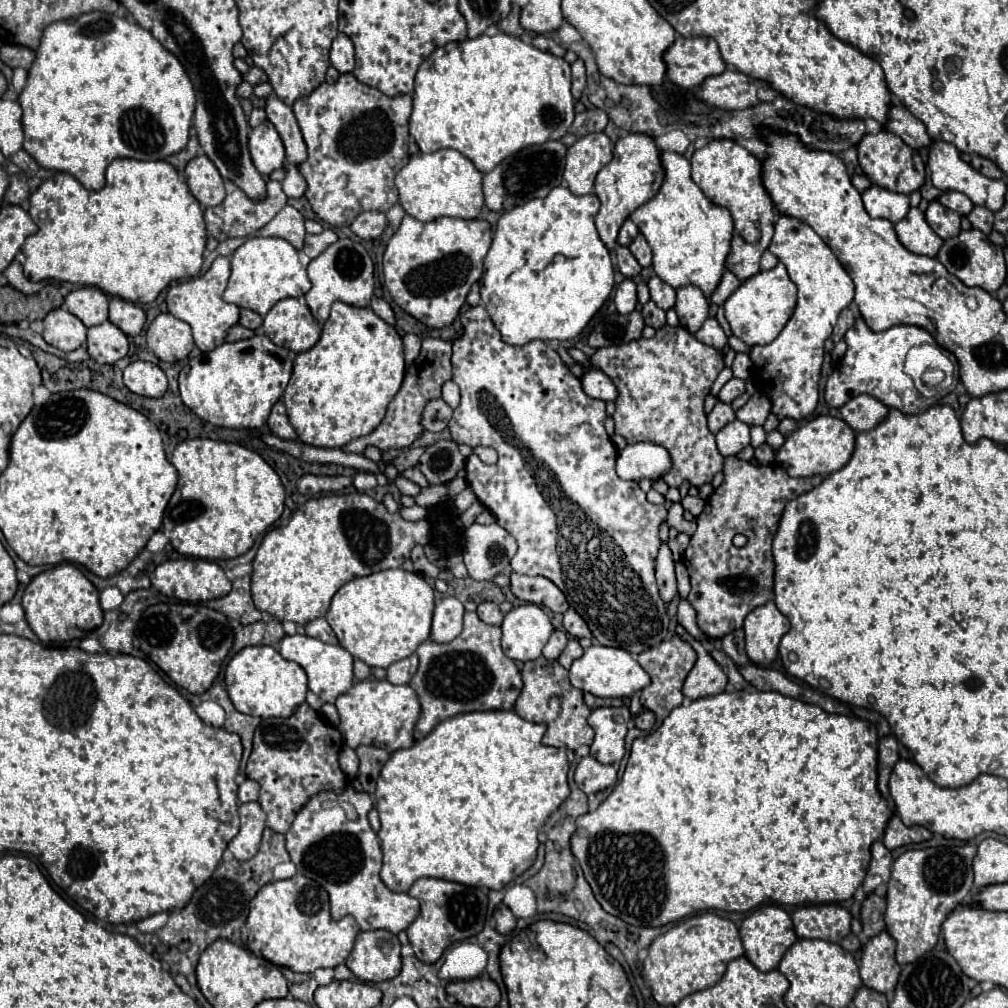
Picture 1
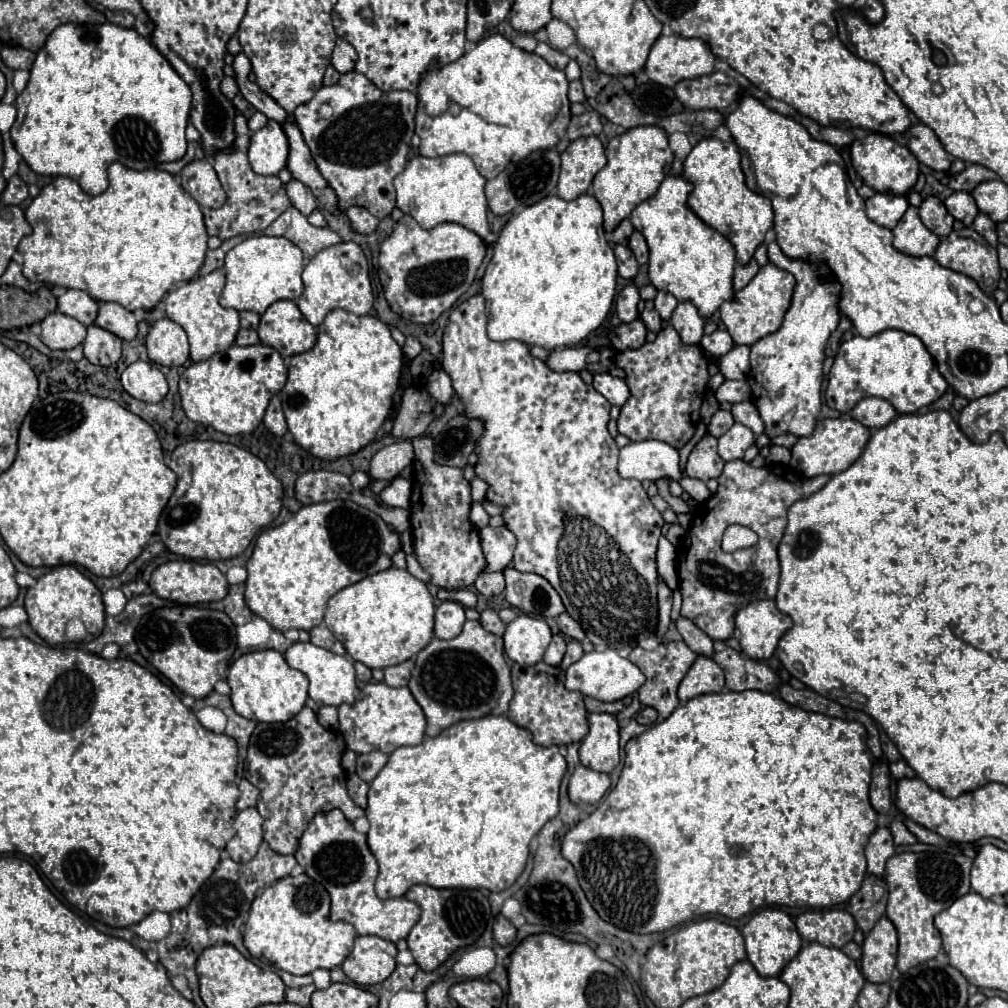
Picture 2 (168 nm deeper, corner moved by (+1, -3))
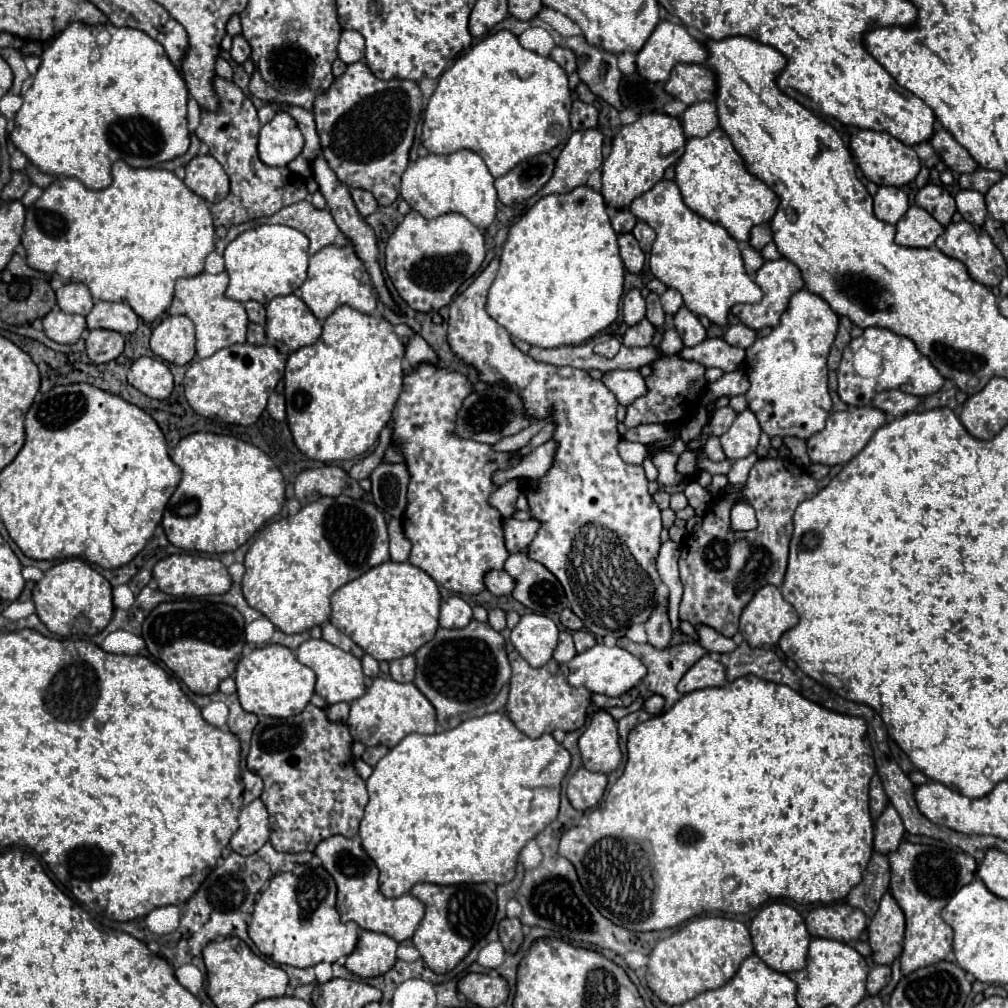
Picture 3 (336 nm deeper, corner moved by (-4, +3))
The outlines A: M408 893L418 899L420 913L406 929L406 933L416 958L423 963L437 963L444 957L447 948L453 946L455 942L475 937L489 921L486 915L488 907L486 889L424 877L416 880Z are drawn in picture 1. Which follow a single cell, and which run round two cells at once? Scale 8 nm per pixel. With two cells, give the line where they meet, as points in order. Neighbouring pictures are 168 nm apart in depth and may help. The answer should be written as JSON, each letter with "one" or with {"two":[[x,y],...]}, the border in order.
{"A":"one"}

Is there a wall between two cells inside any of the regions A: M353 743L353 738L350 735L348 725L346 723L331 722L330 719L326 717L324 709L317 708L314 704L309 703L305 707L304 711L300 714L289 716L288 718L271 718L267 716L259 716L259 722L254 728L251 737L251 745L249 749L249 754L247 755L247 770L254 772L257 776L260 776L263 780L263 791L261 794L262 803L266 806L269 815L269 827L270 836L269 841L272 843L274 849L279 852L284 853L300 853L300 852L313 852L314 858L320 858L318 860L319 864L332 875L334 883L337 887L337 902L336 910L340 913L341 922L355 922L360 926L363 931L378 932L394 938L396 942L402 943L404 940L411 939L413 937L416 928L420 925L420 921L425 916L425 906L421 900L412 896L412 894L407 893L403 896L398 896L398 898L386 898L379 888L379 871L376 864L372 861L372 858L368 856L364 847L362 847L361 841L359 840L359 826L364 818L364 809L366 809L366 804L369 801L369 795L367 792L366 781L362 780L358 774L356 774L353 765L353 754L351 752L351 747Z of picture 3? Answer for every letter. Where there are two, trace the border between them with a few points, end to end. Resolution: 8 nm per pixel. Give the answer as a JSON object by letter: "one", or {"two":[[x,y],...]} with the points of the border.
{"A":{"two":[[358,837],[348,837],[334,833],[331,836],[324,837],[315,846],[313,851]]}}

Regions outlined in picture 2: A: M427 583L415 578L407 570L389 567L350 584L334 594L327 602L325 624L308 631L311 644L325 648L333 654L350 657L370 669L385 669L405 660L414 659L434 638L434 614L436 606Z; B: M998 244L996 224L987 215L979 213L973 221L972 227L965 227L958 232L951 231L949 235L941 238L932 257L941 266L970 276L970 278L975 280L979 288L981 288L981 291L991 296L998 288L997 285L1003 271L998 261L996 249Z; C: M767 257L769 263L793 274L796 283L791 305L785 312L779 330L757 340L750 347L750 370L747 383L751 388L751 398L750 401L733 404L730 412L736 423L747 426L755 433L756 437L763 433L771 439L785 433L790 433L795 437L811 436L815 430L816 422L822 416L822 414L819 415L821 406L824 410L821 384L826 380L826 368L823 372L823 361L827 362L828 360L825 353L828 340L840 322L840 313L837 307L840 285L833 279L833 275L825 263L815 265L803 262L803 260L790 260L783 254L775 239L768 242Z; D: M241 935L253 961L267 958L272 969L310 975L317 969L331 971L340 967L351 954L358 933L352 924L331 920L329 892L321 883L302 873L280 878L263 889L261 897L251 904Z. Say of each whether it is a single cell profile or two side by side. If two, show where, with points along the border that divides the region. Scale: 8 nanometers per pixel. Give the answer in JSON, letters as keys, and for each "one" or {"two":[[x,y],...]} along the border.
{"A":{"two":[[325,624],[332,635],[343,646],[348,656]]},"B":{"two":[[972,226],[983,237],[995,249]]},"C":{"two":[[751,400],[762,421],[764,432]]},"D":"one"}

